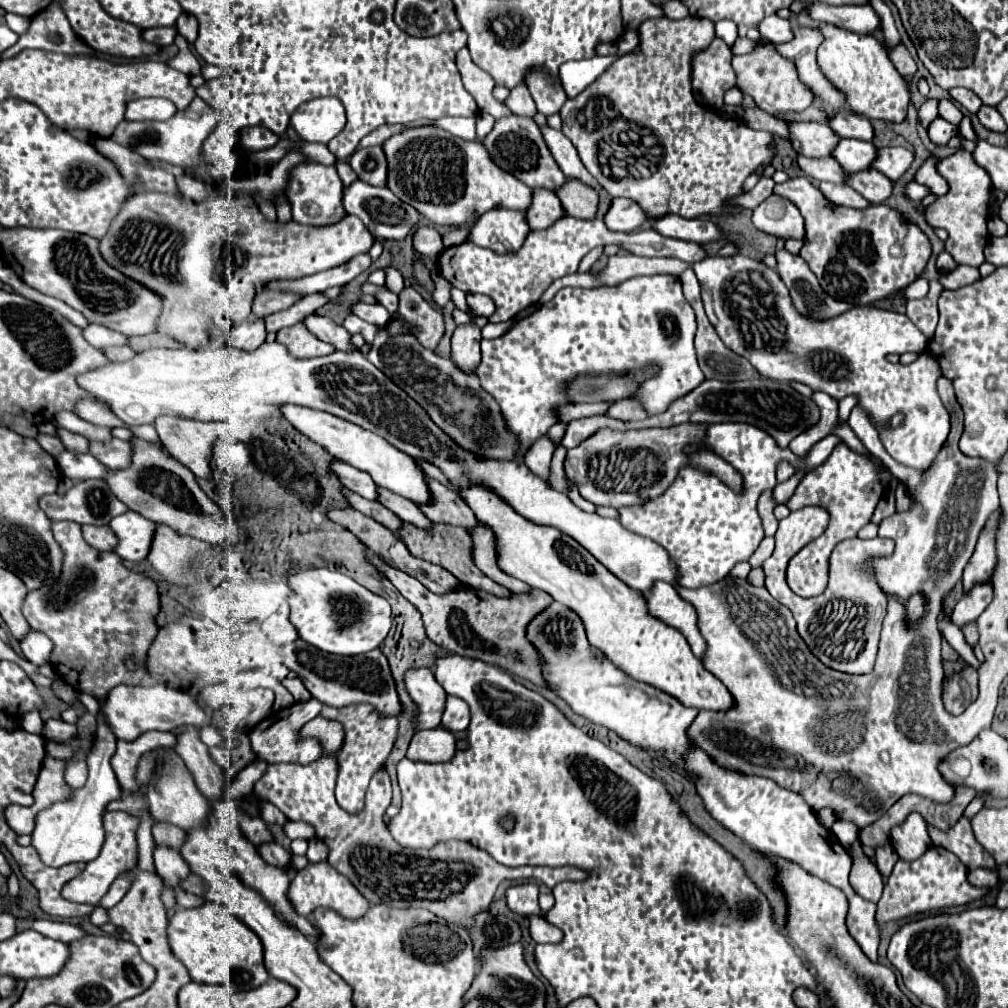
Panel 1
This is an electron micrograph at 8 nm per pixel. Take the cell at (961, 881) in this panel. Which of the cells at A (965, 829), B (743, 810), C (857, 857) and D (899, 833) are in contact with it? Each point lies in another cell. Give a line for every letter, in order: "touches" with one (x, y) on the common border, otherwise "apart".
A: touches (953, 853)
B: touches (875, 915)
C: touches (882, 893)
D: touches (915, 858)

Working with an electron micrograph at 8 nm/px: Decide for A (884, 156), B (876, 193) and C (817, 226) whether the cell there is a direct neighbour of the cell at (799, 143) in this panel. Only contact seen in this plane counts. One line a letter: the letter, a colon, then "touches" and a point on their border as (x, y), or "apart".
A: apart
B: apart
C: apart

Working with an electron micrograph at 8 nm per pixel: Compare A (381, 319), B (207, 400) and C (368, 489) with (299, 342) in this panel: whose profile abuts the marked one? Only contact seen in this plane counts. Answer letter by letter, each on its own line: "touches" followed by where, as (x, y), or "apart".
A: apart
B: touches (301, 358)
C: apart

